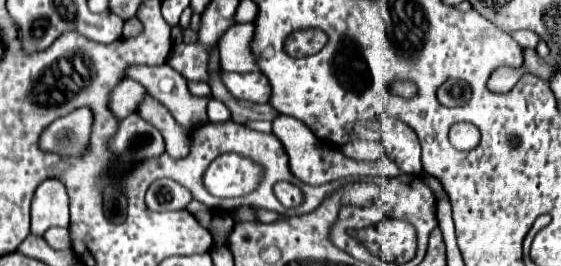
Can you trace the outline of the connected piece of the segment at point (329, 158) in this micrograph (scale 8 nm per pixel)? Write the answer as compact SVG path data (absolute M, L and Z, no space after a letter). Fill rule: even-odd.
M280 114L280 116L274 118L274 122L256 120L256 122L248 122L246 126L252 128L252 130L258 130L258 132L266 132L266 134L272 132L272 126L274 126L274 134L282 142L282 146L284 146L284 150L286 150L286 154L290 158L290 170L292 170L292 174L300 182L310 184L310 186L320 186L320 184L328 184L328 182L342 180L342 178L358 178L358 176L366 176L366 178L368 176L388 176L388 178L392 178L392 176L400 174L398 166L388 156L382 156L376 162L356 162L356 160L346 158L334 146L318 140L304 122L300 122L300 120L292 118L292 116Z

